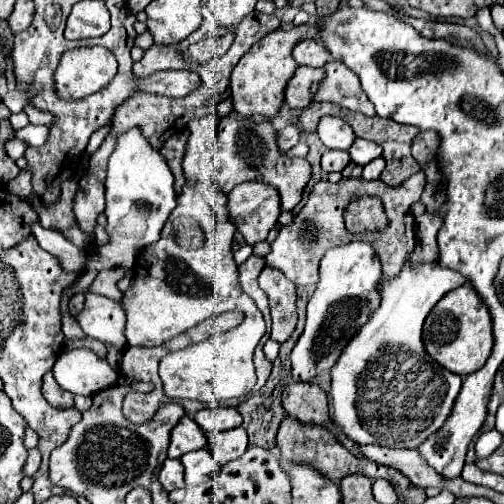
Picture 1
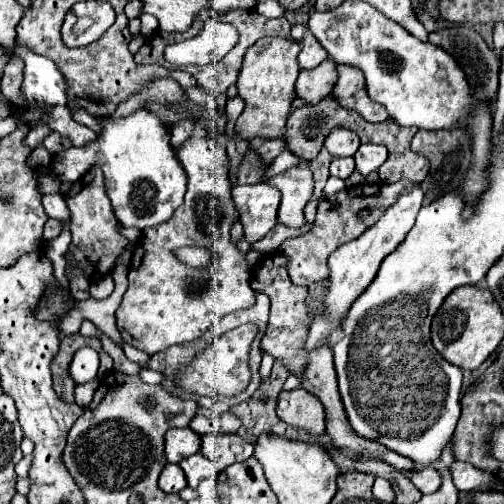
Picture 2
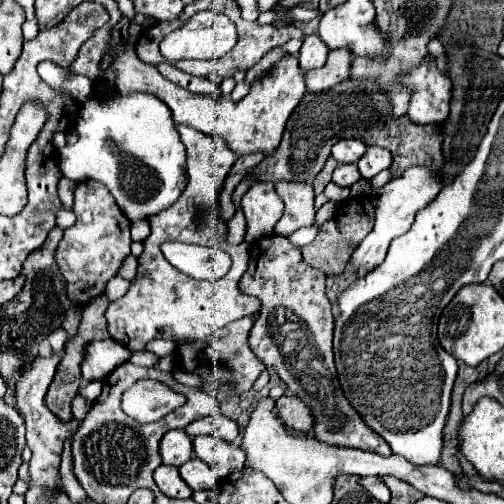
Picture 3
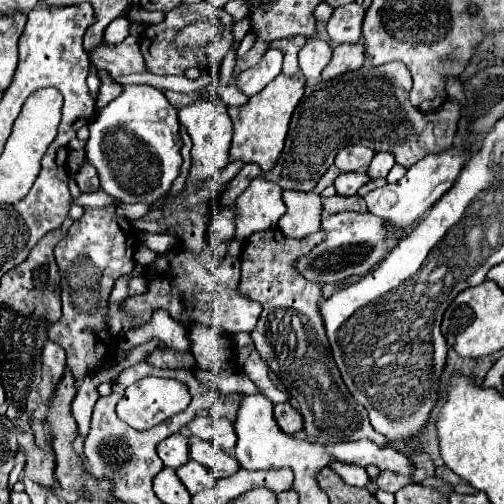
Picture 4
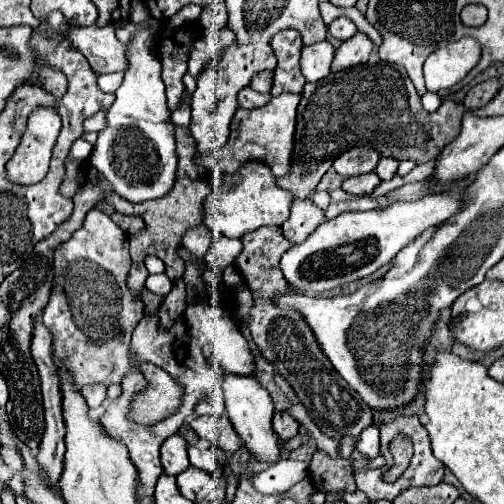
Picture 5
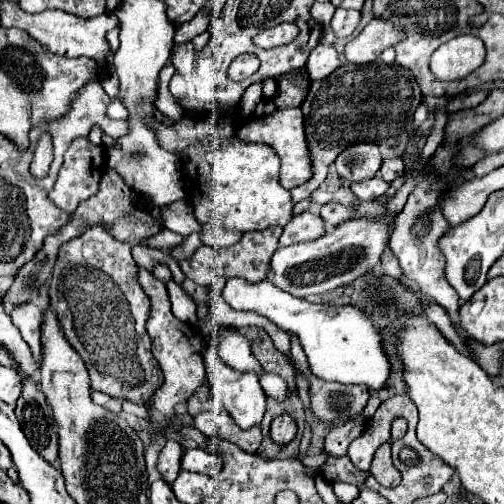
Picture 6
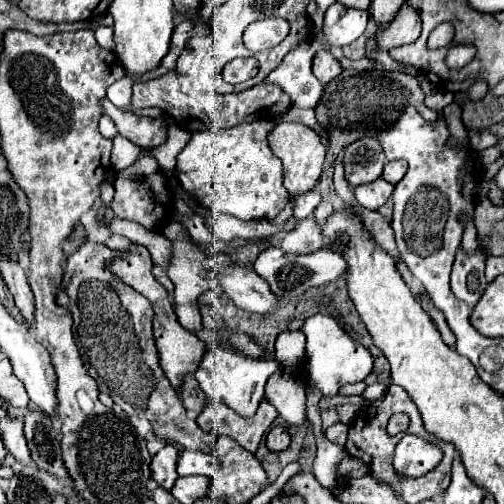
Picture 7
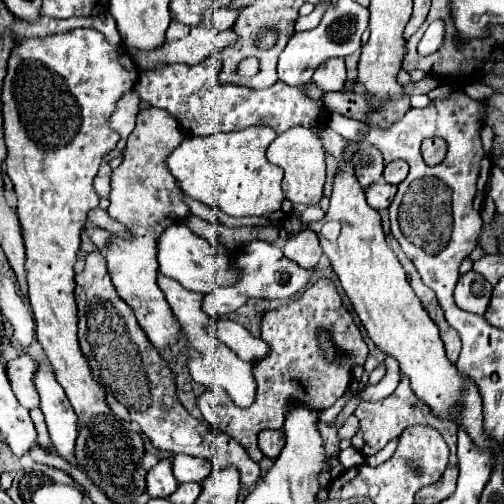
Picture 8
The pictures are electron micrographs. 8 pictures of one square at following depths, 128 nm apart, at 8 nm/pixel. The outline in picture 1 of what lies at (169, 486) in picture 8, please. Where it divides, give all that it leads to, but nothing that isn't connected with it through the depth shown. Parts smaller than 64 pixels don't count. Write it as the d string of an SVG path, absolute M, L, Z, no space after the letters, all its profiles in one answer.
M184 416L174 430L170 432L170 448L168 448L168 458L180 458L186 452L206 448L206 436L204 432L194 424L190 416Z

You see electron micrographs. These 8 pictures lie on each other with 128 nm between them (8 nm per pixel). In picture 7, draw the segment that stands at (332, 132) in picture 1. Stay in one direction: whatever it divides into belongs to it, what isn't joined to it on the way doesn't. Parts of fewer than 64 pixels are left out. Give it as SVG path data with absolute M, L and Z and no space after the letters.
M368 136L352 142L344 152L344 166L346 180L354 188L380 178L384 168L384 152L378 140L374 136Z

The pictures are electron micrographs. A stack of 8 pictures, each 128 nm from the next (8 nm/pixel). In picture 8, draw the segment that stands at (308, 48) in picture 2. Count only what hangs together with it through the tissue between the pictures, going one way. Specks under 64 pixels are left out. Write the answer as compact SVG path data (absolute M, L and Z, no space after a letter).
M332 58L326 64L322 64L314 76L312 82L322 90L322 92L342 92L344 82L346 82L346 68L342 58Z

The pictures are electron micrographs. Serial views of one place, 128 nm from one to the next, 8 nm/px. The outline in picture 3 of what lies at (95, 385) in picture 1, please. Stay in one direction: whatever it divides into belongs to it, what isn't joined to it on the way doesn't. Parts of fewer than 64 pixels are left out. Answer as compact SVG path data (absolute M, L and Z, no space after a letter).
M108 338L102 342L92 342L86 346L82 360L82 378L84 380L104 380L110 372L114 372L120 364L130 360L130 350L116 340Z

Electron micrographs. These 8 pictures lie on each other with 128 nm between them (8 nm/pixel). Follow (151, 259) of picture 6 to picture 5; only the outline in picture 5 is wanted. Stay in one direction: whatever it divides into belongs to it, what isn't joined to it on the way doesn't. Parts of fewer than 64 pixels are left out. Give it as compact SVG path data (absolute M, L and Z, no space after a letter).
M188 176L178 178L174 190L164 196L164 198L156 198L156 200L146 200L140 204L132 204L128 200L124 200L122 196L116 196L111 191L107 181L102 181L102 188L108 192L105 203L112 205L116 210L122 210L126 214L140 214L146 222L146 228L140 230L134 240L130 240L130 256L132 256L132 270L128 274L128 288L136 294L142 292L144 282L146 282L146 266L144 266L144 256L166 256L168 260L174 260L174 280L178 280L184 274L184 260L176 254L176 246L182 242L182 236L188 228L192 226L200 226L202 224L202 200L210 194L210 184L202 182L202 180L190 180Z

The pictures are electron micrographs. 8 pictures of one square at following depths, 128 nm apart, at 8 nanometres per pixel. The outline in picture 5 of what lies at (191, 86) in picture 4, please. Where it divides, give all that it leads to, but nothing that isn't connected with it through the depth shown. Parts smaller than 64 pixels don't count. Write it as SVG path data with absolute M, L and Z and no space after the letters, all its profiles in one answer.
M122 72L104 74L104 76L98 76L98 86L100 86L100 90L104 90L104 92L116 92L116 88L122 84L122 78L124 78Z

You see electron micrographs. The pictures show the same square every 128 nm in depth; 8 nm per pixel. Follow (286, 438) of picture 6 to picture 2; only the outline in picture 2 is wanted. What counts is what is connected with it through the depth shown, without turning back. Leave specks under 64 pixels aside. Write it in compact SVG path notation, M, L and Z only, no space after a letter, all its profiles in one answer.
M302 388L282 392L278 396L276 412L280 420L284 420L290 426L296 426L300 430L306 430L308 434L324 434L324 408L322 402Z

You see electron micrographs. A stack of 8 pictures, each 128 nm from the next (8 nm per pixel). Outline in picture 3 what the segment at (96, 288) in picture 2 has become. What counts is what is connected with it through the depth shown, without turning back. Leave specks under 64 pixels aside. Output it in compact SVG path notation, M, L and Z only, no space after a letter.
M116 276L116 278L112 278L112 280L108 282L108 286L106 286L106 296L108 296L110 300L116 300L116 298L124 296L124 294L128 292L128 288L130 288L130 280L126 280L126 278L122 278L122 276Z

